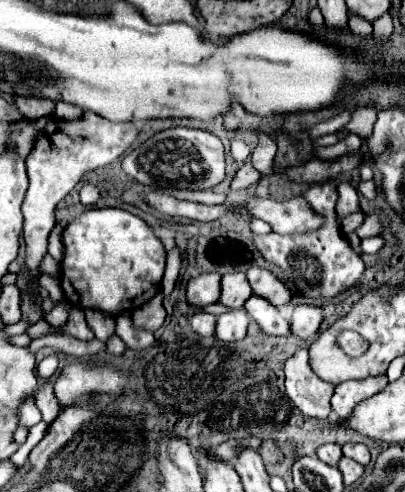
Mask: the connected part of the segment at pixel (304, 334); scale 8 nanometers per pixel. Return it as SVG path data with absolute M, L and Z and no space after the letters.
M298 304L294 306L292 314L292 334L300 336L302 340L308 340L314 336L322 322L322 308L316 304Z

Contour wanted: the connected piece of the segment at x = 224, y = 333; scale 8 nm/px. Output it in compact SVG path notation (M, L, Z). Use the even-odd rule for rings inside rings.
M232 310L228 314L222 314L216 324L216 336L224 342L232 340L242 340L246 336L250 316L242 310Z

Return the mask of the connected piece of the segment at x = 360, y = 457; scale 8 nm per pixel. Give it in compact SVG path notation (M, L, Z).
M344 444L342 450L344 450L344 456L360 462L362 466L366 466L370 462L370 452L364 444Z

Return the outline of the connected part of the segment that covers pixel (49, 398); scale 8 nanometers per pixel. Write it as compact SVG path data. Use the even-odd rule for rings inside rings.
M54 378L46 382L38 392L36 392L36 404L42 412L42 418L46 424L52 424L52 420L58 416L56 412L56 396L54 396Z

